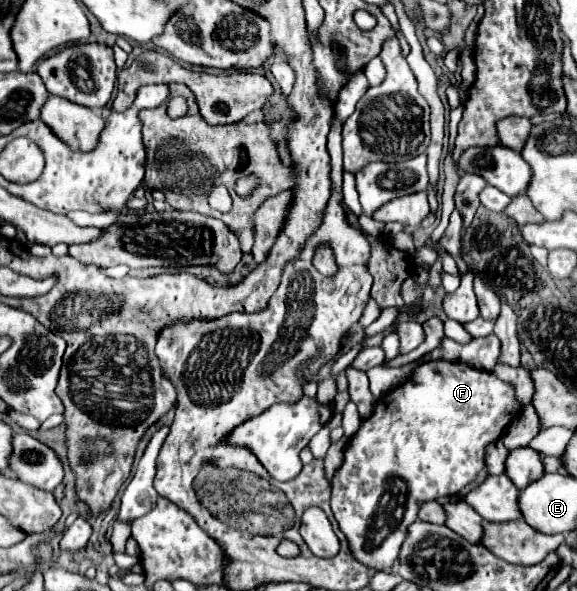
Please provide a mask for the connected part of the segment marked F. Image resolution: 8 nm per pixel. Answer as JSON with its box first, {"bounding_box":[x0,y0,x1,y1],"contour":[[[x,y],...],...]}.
{"bounding_box":[330,361,520,573],"contour":[[[460,361],[422,363],[406,383],[378,399],[372,415],[362,421],[360,429],[344,447],[344,461],[332,479],[330,507],[340,531],[348,539],[352,557],[374,571],[394,573],[406,529],[416,521],[416,507],[424,501],[454,495],[474,481],[484,467],[484,447],[504,433],[520,409],[510,383],[500,381],[494,373],[474,369]]]}

